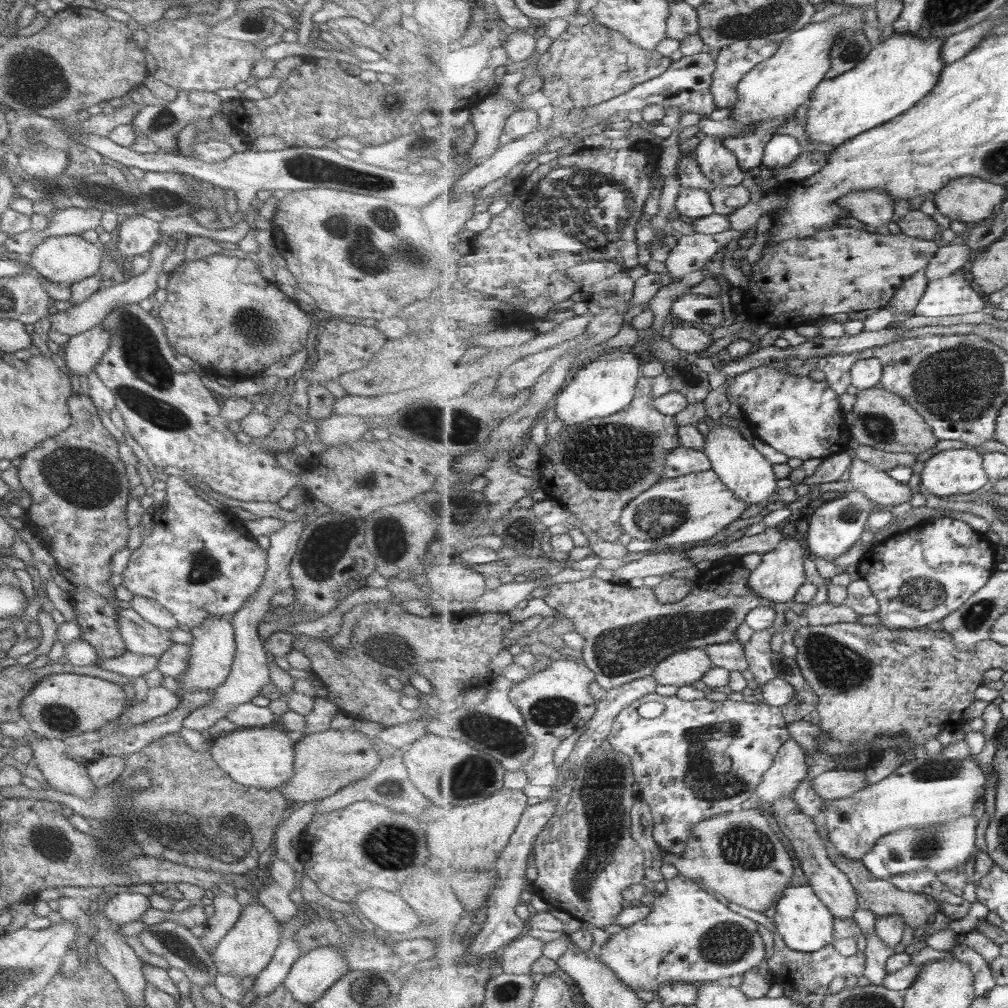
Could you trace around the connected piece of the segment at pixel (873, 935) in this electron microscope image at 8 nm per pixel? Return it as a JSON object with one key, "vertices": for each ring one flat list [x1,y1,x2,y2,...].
{"vertices":[[873,929,867,934,869,944,866,949,867,967,864,976,869,982,876,985,883,985,885,977,888,975,886,964,889,958,898,950,887,948,883,944,883,940,877,936,877,932]]}

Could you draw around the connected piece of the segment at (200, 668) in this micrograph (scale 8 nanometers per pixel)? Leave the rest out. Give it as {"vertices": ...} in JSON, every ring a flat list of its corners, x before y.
{"vertices":[[205,617,197,626,194,626,189,634,192,640,188,645,187,666,176,678,177,687,175,695,181,699,183,694,211,691,216,689,229,674,234,655,234,634,229,617]]}

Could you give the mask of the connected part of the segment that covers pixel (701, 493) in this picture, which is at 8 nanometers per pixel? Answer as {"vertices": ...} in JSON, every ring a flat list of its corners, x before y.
{"vertices":[[711,469,677,478,663,478,624,508,620,525,630,537,654,542,657,549,661,549,709,540,735,522,747,507,748,504]]}

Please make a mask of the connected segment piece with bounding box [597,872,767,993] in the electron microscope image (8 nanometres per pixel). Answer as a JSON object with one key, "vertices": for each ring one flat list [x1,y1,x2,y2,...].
{"vertices":[[668,872,660,894,653,902,651,914,611,935,607,944,597,949,597,952,598,957,613,969,620,981,634,991,641,988,655,993,670,982,710,983,726,981,729,976,737,974,744,975,748,970,759,966,767,954,757,922,733,912,713,894,705,892,699,883,674,872]]}

